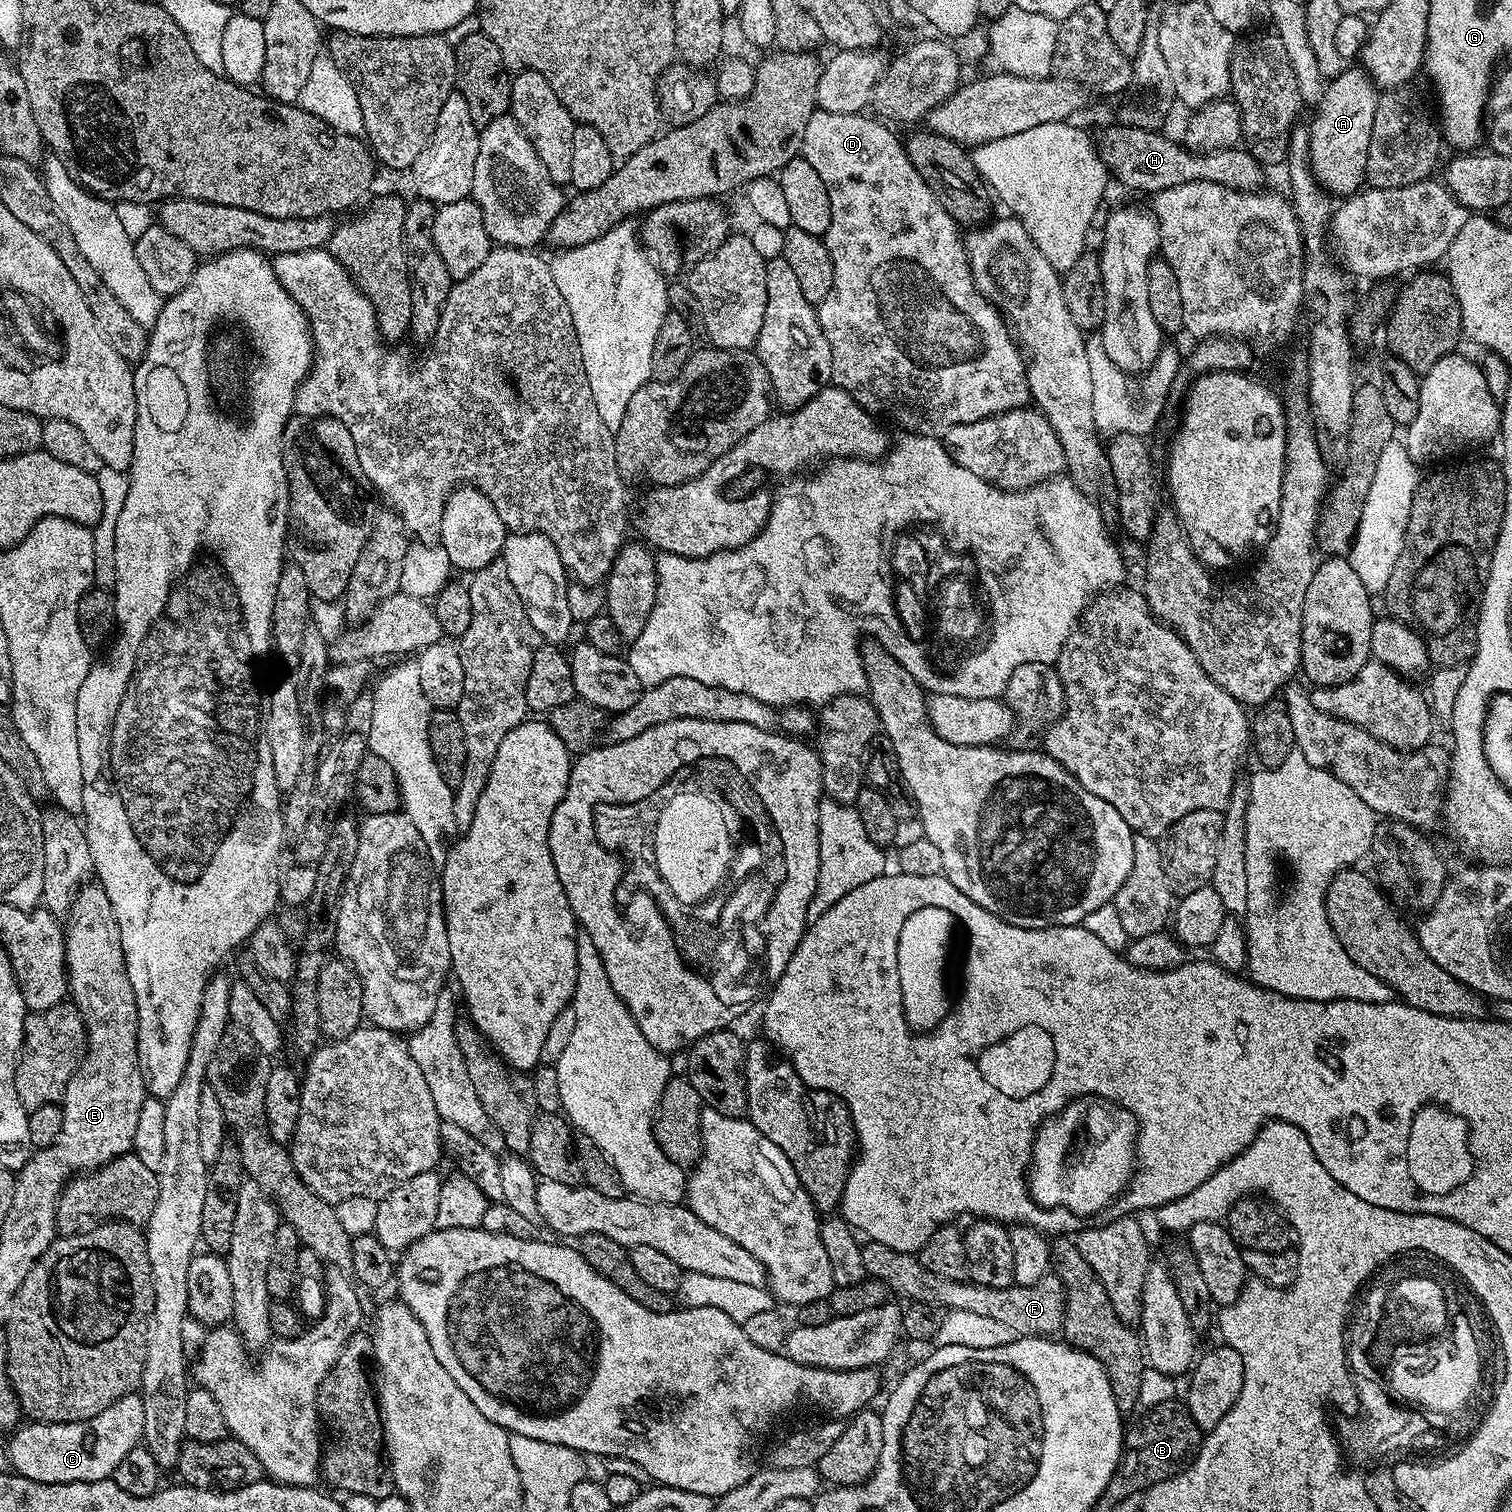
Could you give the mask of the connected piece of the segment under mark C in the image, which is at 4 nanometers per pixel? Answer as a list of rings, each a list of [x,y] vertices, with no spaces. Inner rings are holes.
[[[133,1394],[118,1398],[118,1402],[106,1406],[106,1410],[102,1410],[102,1414],[94,1414],[94,1418],[82,1422],[73,1424],[25,1423],[11,1433],[12,1441],[7,1441],[6,1447],[15,1475],[25,1476],[34,1482],[65,1484],[66,1482],[94,1482],[109,1479],[112,1471],[118,1466],[118,1462],[122,1462],[122,1458],[126,1458],[126,1454],[130,1454],[130,1450],[138,1447],[143,1438],[144,1401],[139,1395]]]

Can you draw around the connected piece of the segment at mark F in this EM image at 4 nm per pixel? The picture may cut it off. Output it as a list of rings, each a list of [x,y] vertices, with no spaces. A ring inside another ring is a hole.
[[[871,1242],[865,1243],[862,1247],[862,1266],[866,1266],[868,1276],[871,1279],[879,1280],[881,1284],[888,1287],[889,1293],[905,1296],[905,1301],[914,1304],[932,1304],[941,1310],[974,1310],[974,1314],[987,1314],[990,1318],[1003,1322],[1010,1326],[1013,1337],[1022,1336],[1047,1336],[1055,1337],[1064,1326],[1064,1287],[1060,1279],[1054,1274],[1042,1277],[1038,1282],[1030,1286],[1012,1284],[1008,1288],[991,1288],[981,1284],[973,1284],[967,1279],[947,1280],[944,1276],[934,1270],[926,1270],[926,1266],[920,1264],[919,1255],[911,1252],[899,1252],[890,1250],[890,1246],[882,1246]]]

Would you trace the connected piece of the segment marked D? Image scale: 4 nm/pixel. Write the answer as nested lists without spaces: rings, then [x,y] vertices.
[[[812,112],[800,147],[800,155],[806,162],[810,162],[810,166],[814,166],[814,171],[821,176],[822,183],[826,186],[826,194],[830,194],[830,230],[826,230],[822,239],[826,250],[830,250],[830,262],[834,262],[834,286],[830,286],[830,294],[826,294],[824,301],[818,305],[818,315],[822,330],[826,334],[826,342],[830,342],[832,384],[846,390],[846,394],[850,394],[850,398],[854,398],[858,406],[862,406],[873,416],[893,416],[904,427],[905,433],[917,436],[942,438],[954,426],[978,422],[987,416],[1001,416],[1015,408],[1029,407],[1032,391],[1028,385],[1026,361],[1000,309],[976,288],[961,225],[945,210],[942,202],[938,202],[934,190],[926,186],[922,174],[918,174],[914,162],[910,162],[906,154],[904,140],[896,137],[888,129],[891,127],[887,123],[869,116],[858,112]]]

